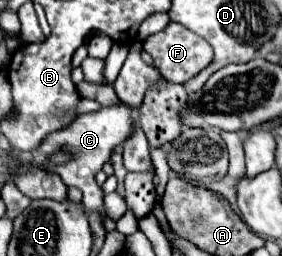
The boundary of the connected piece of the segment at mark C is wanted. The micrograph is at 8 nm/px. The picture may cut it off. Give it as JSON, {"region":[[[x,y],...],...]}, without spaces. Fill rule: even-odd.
{"region":[[[121,102],[117,106],[107,106],[87,116],[79,116],[69,126],[45,136],[45,140],[31,152],[31,162],[45,172],[59,174],[65,186],[77,186],[83,192],[83,206],[87,214],[93,210],[103,212],[103,190],[97,186],[95,174],[111,158],[111,150],[129,138],[133,122],[135,122],[135,114],[137,110]],[[59,150],[71,154],[71,160],[67,160],[65,164],[49,164],[49,156],[53,156]]]}

